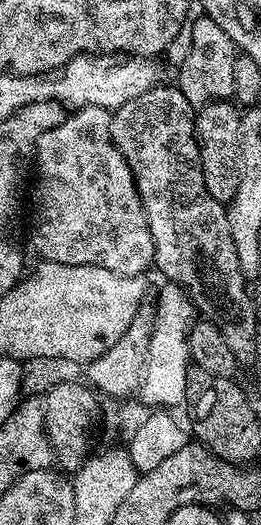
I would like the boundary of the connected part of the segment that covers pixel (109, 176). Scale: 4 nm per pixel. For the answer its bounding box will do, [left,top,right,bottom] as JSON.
[29,105,155,277]

